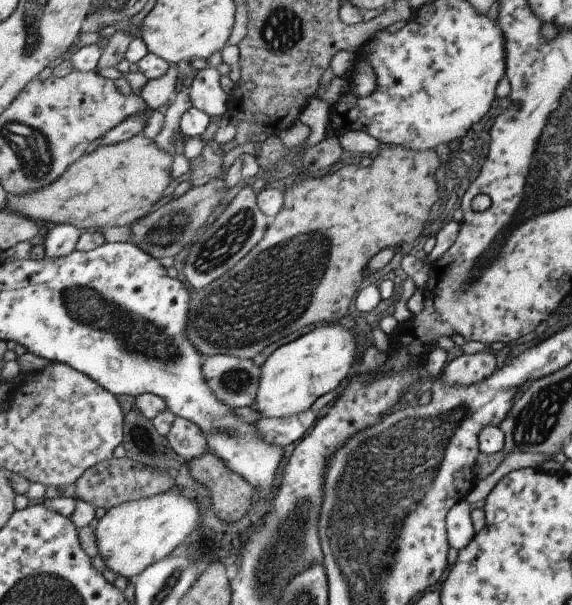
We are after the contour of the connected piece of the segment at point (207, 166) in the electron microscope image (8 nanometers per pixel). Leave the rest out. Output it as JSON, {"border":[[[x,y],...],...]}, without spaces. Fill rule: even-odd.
{"border":[[[220,114],[209,117],[209,124],[207,124],[205,132],[199,136],[200,140],[204,142],[204,146],[198,156],[188,160],[190,169],[186,180],[189,180],[192,187],[204,185],[207,181],[215,179],[215,176],[220,173],[223,154],[219,145],[211,140],[220,120]]]}

